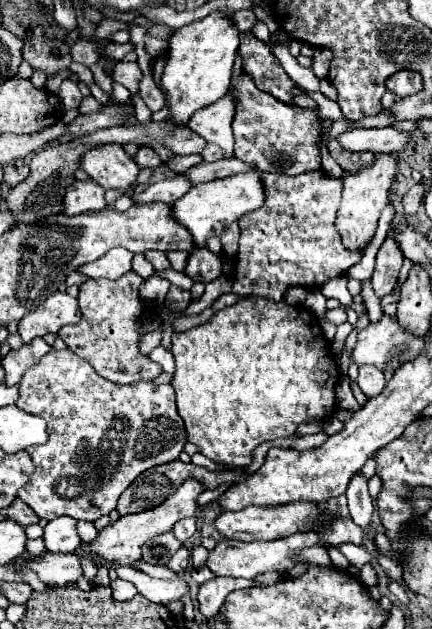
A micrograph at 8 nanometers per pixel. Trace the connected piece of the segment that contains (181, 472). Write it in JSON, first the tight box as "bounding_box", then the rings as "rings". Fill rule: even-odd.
{"bounding_box":[117,460,241,516],"rings":[[[181,460],[169,462],[169,464],[161,464],[157,468],[149,468],[147,472],[143,472],[141,476],[137,476],[137,480],[121,494],[119,502],[117,502],[117,512],[119,516],[127,516],[127,514],[135,514],[135,512],[143,512],[143,510],[151,510],[155,506],[159,506],[169,494],[173,494],[179,484],[183,484],[187,478],[195,478],[195,480],[203,480],[203,484],[207,488],[217,488],[221,482],[231,482],[237,480],[241,476],[241,470],[221,470],[221,472],[211,472],[207,468],[201,468],[197,464],[185,464]]]}

